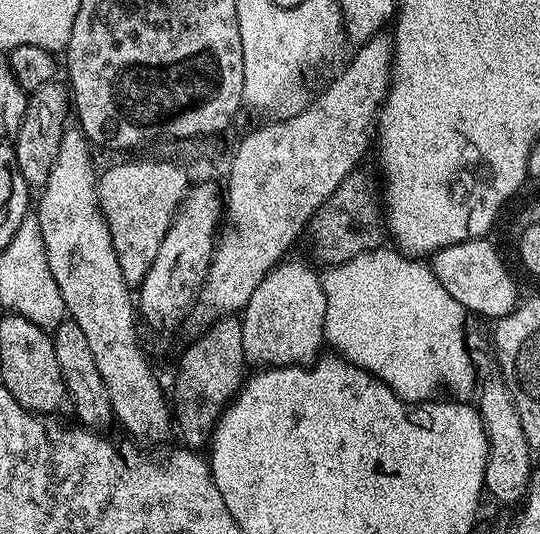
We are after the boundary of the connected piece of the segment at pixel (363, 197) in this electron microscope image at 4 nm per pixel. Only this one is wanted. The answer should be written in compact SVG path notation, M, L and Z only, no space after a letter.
M361 172L347 174L343 183L339 183L332 195L313 212L307 224L308 235L313 236L312 260L322 261L325 267L342 265L386 244L387 226L379 200L378 178L374 174L373 178L371 174Z

